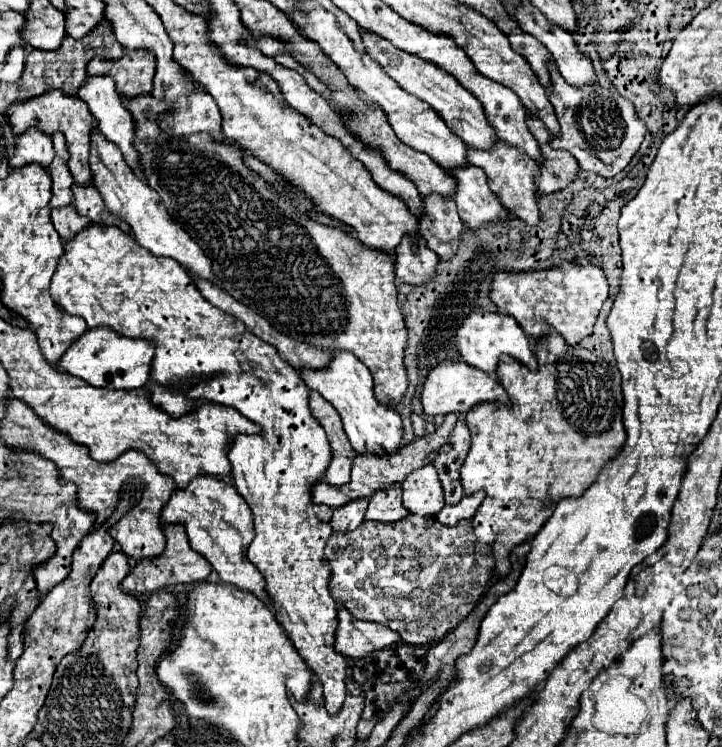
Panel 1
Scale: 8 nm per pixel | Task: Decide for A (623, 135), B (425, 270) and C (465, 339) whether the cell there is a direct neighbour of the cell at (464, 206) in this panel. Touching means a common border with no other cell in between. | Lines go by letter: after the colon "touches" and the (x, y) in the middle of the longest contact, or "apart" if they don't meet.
A: apart
B: apart
C: apart

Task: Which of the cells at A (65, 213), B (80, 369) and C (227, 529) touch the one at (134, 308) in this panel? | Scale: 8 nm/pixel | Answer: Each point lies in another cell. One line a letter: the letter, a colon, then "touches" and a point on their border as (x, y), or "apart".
A: touches (76, 233)
B: touches (131, 337)
C: touches (251, 541)

